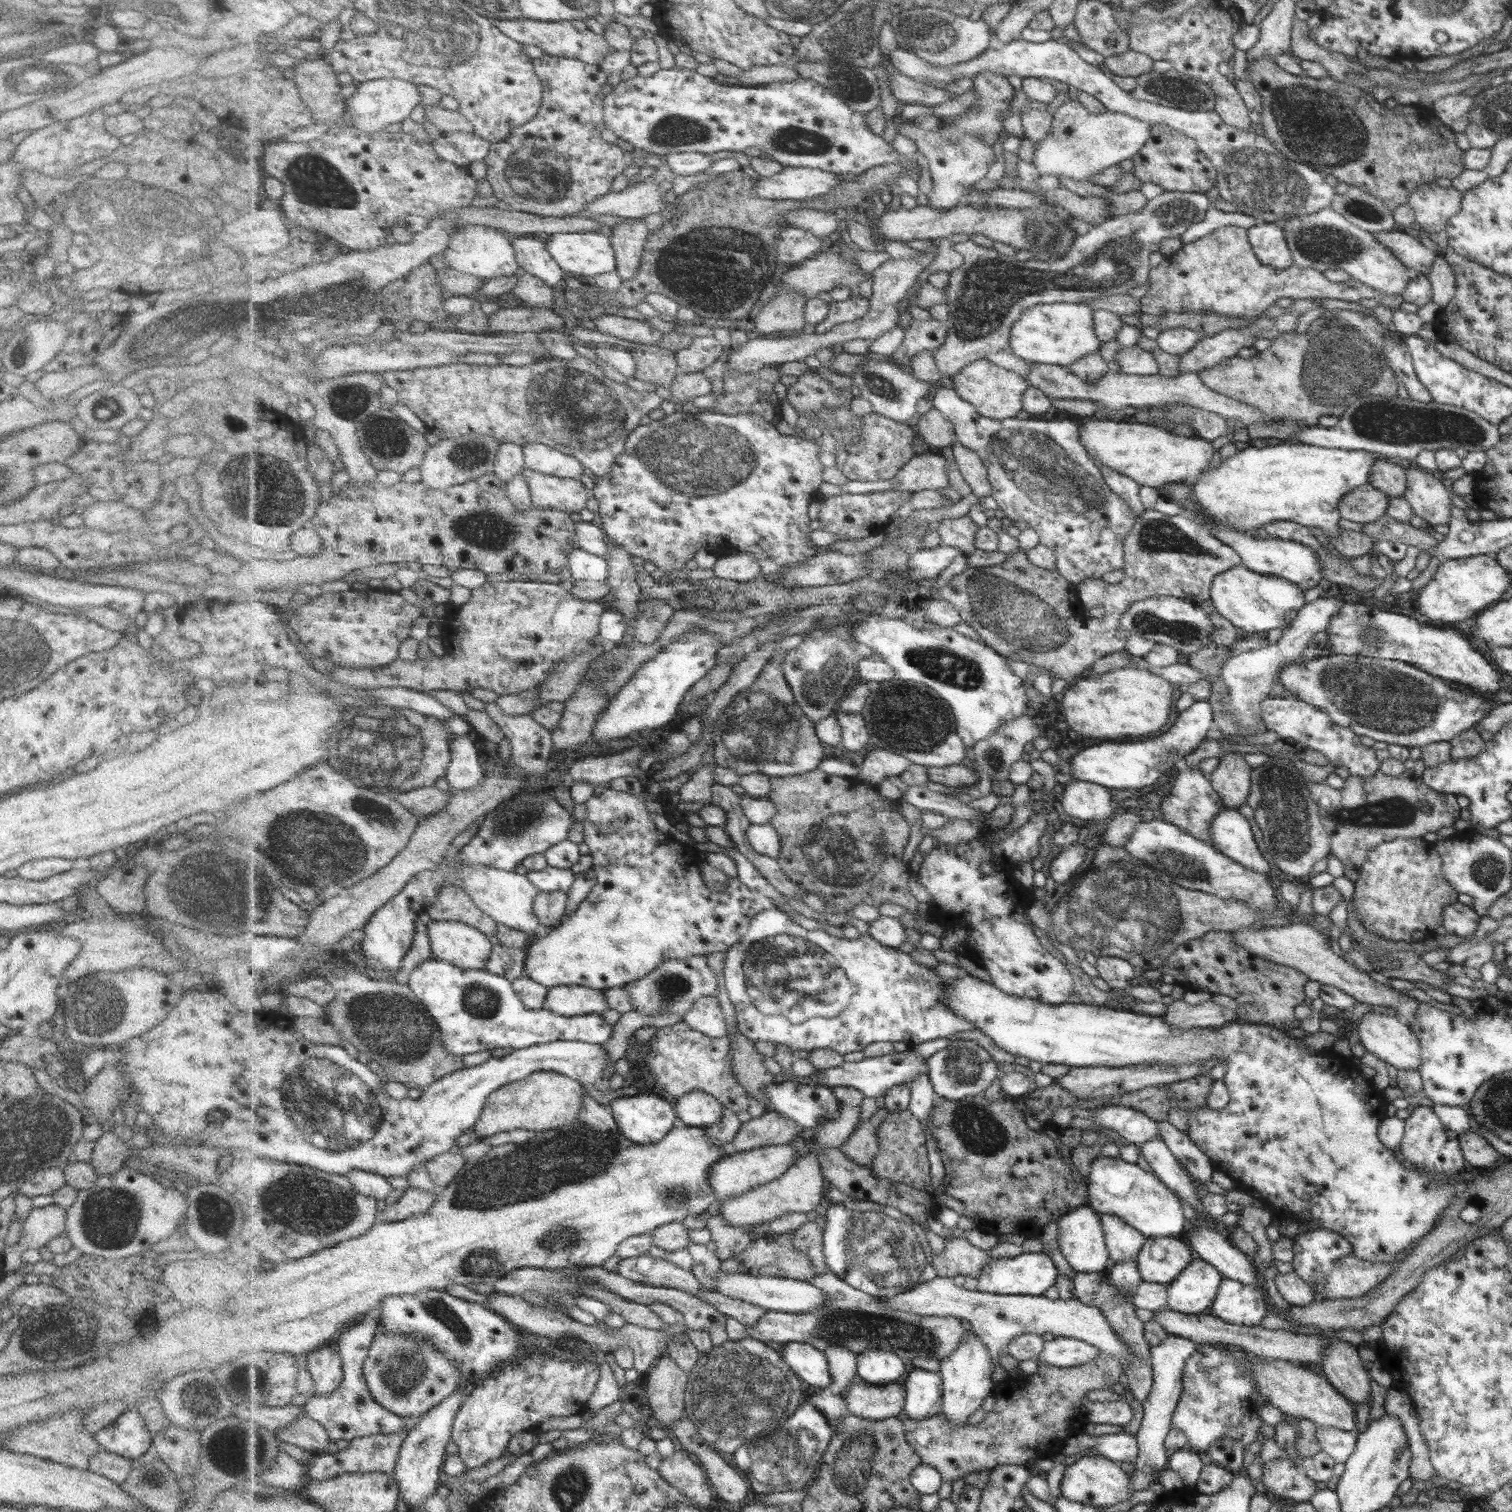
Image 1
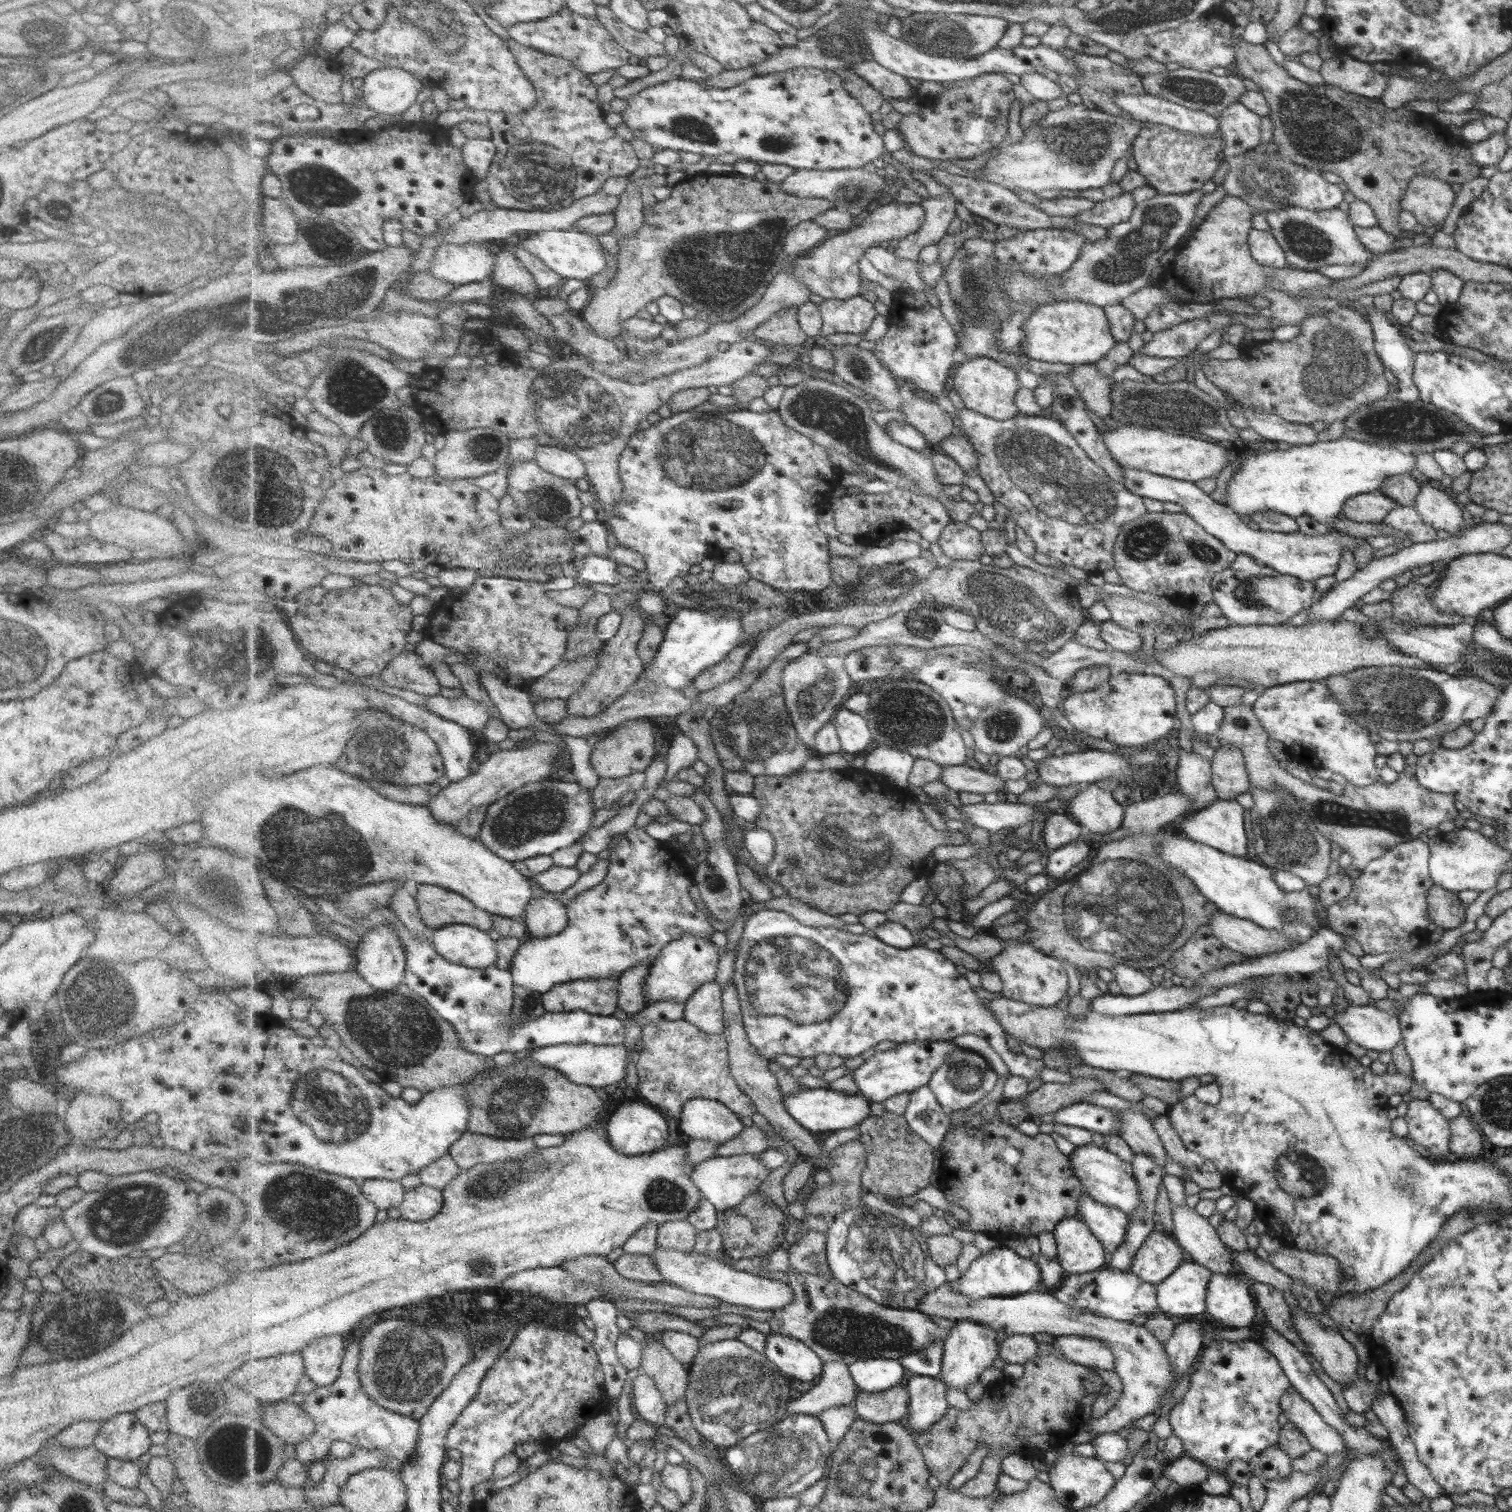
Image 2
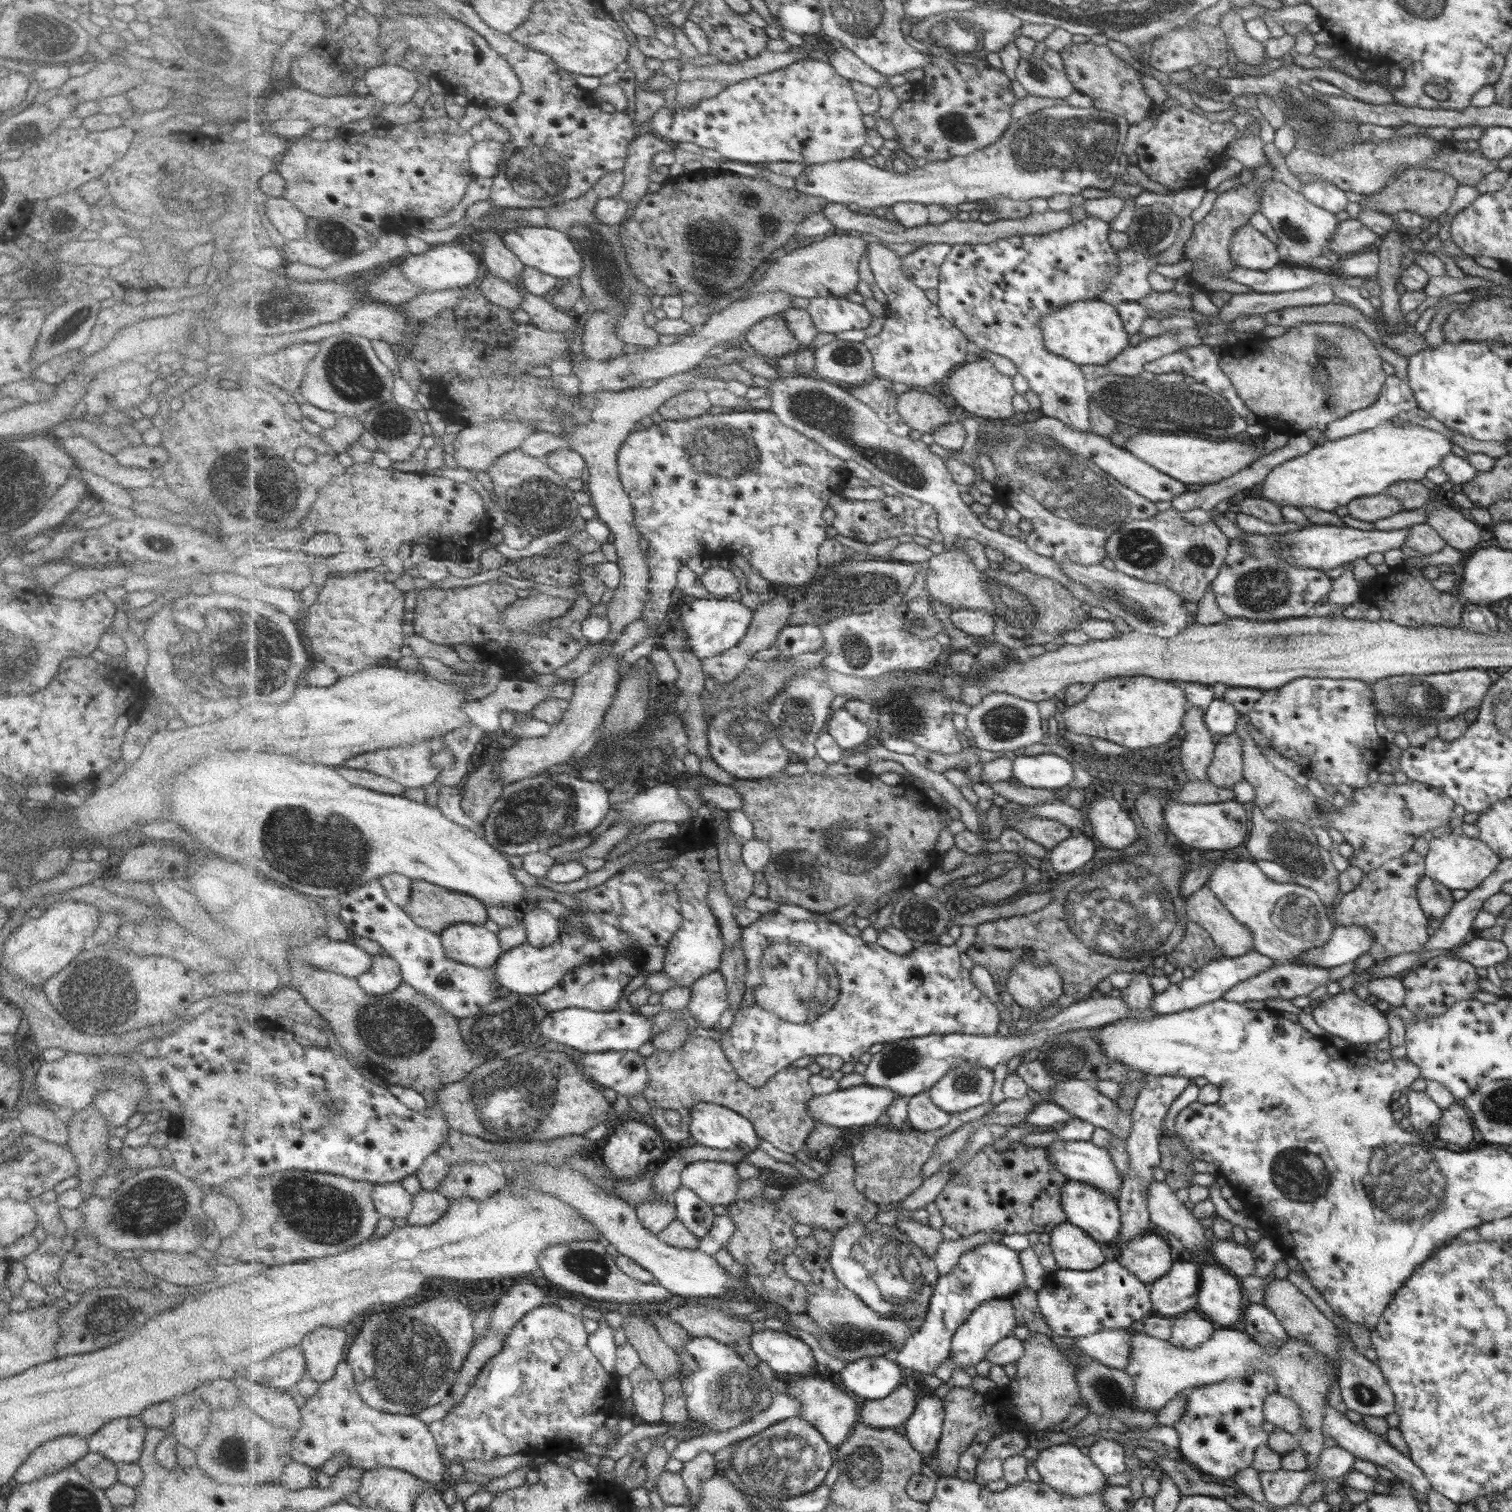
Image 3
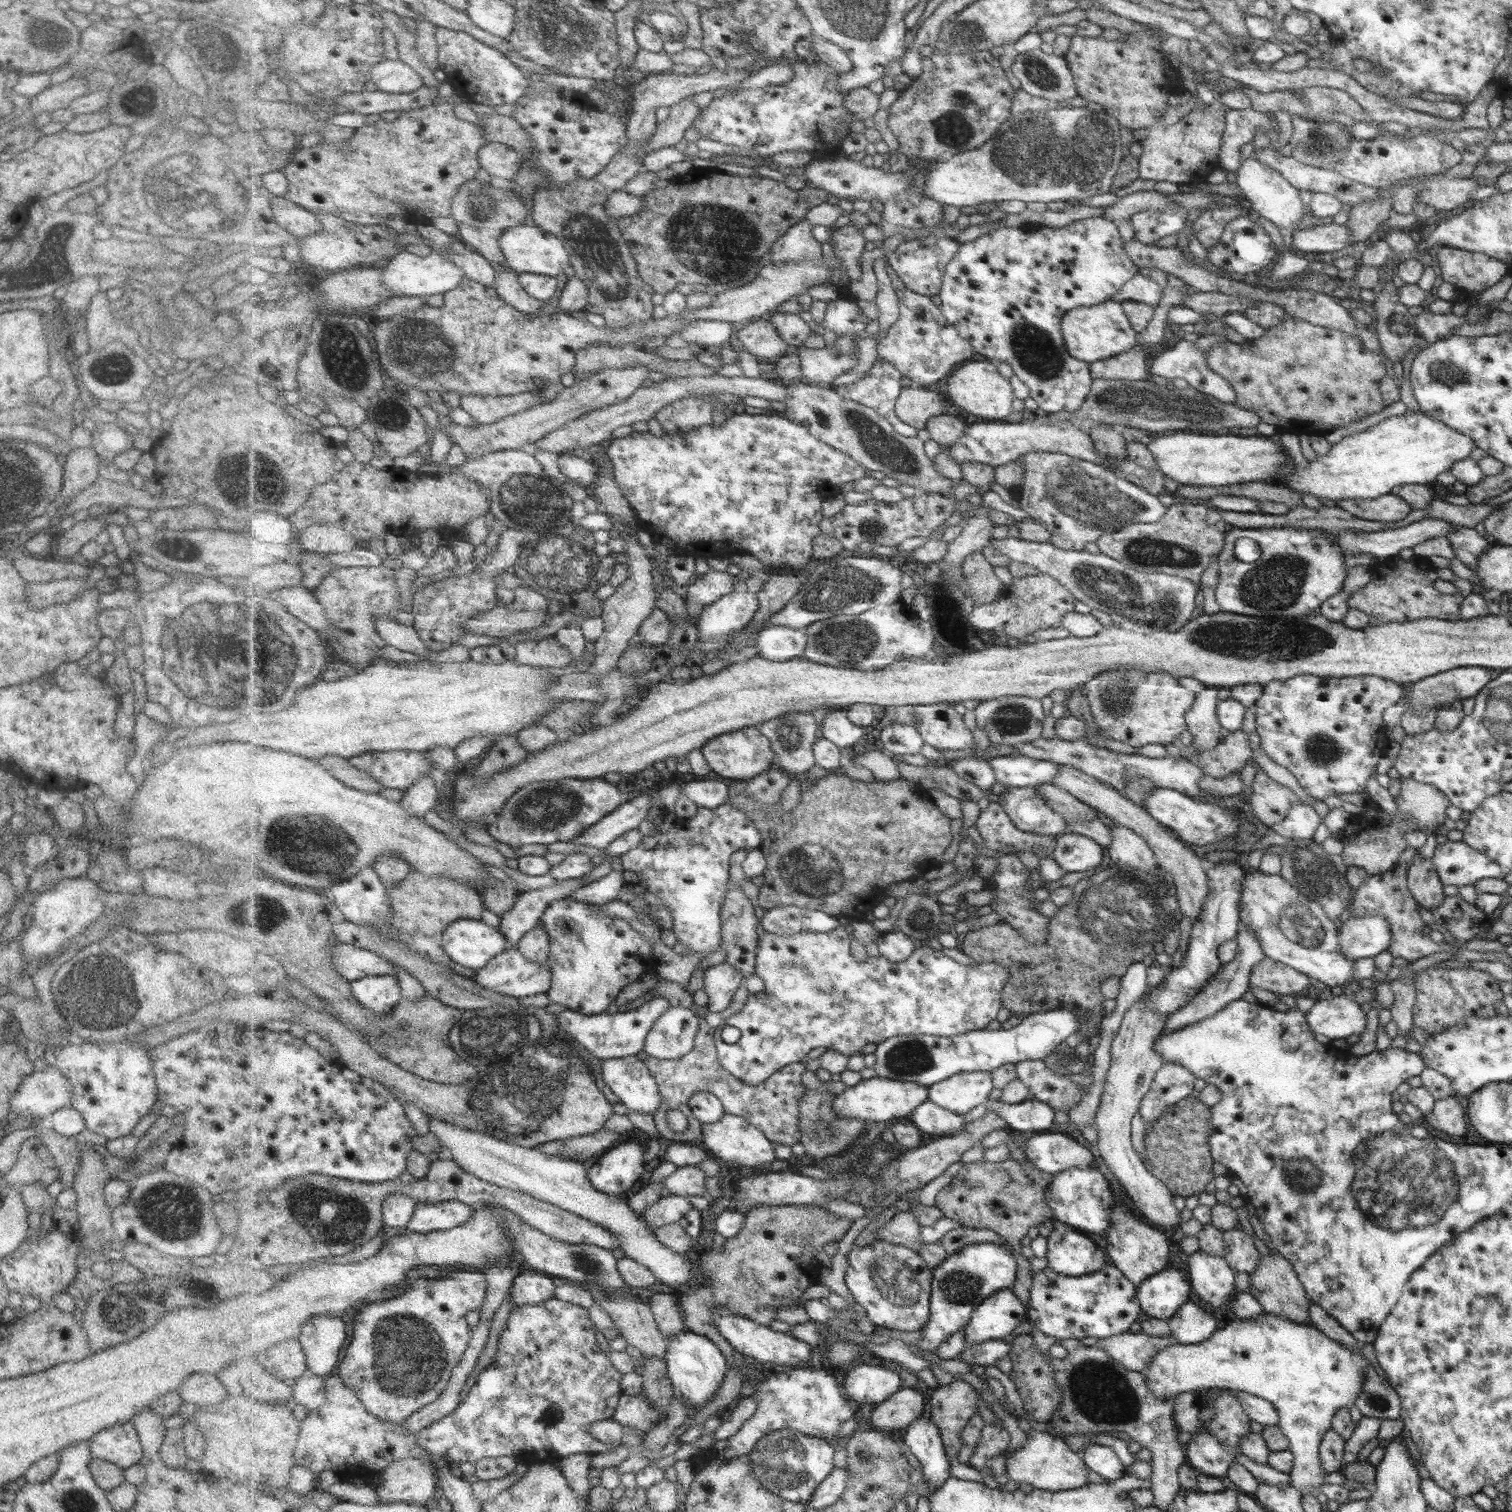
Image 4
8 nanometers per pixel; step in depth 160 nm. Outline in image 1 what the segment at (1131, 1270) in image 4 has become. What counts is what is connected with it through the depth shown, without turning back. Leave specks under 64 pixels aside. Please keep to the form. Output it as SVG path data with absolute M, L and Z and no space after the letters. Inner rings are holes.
M1147 1238L1136 1261L1143 1282L1168 1286L1192 1264L1192 1252L1184 1240Z

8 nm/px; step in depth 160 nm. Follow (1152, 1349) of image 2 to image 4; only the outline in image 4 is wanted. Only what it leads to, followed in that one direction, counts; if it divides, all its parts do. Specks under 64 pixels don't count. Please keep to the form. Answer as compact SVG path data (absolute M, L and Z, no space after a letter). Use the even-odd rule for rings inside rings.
M1262 1313L1258 1318L1250 1320L1233 1321L1225 1327L1218 1329L1210 1339L1199 1344L1182 1345L1176 1344L1170 1346L1162 1351L1156 1353L1155 1358L1149 1363L1149 1367L1142 1372L1147 1379L1149 1389L1157 1395L1175 1395L1182 1394L1185 1392L1193 1392L1193 1390L1200 1390L1205 1388L1219 1388L1219 1389L1230 1389L1232 1391L1244 1391L1248 1394L1254 1394L1269 1400L1276 1409L1279 1416L1278 1426L1282 1431L1282 1434L1289 1440L1289 1449L1293 1454L1293 1467L1289 1472L1289 1478L1291 1479L1291 1486L1296 1488L1301 1495L1306 1494L1316 1495L1318 1488L1324 1485L1323 1478L1328 1475L1324 1472L1320 1466L1320 1460L1318 1457L1318 1446L1322 1442L1322 1437L1328 1430L1331 1429L1331 1422L1335 1418L1335 1414L1340 1409L1352 1407L1356 1399L1359 1397L1359 1392L1363 1389L1363 1382L1367 1377L1367 1367L1369 1366L1368 1360L1361 1352L1352 1352L1348 1350L1346 1346L1342 1346L1332 1338L1328 1338L1327 1334L1324 1334L1319 1327L1311 1325L1311 1323L1297 1323L1292 1322L1291 1319L1285 1319L1273 1314Z

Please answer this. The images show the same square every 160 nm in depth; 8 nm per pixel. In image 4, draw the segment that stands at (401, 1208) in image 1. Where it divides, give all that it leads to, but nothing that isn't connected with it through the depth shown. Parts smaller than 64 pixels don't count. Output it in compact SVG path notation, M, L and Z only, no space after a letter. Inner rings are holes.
M458 1199L440 1202L438 1205L418 1203L415 1219L408 1231L427 1234L454 1229L472 1221L475 1206L460 1202Z

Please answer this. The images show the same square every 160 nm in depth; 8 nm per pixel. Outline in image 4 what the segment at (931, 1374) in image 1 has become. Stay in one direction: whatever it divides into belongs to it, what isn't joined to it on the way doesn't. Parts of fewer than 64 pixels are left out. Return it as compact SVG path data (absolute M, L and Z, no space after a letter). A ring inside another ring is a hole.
M922 1417L902 1434L921 1461L925 1480L934 1492L944 1489L953 1477L951 1456L948 1454L941 1428L933 1417Z

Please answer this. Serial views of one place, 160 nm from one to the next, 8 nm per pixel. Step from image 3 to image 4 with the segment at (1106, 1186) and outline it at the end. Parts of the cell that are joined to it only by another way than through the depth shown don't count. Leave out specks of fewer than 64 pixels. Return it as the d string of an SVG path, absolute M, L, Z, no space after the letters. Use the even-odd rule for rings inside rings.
M1045 1131L1030 1135L1030 1139L1027 1139L1025 1144L1025 1151L1035 1170L1039 1168L1050 1175L1062 1173L1063 1170L1074 1167L1096 1167L1094 1155L1084 1145L1058 1131Z

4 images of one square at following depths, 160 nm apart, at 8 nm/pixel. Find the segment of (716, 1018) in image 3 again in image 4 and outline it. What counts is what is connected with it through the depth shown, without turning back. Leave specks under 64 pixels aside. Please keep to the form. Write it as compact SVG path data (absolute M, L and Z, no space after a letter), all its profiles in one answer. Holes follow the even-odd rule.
M728 962L708 968L706 993L710 996L710 1010L721 1013L730 1008L736 992L745 982L745 974Z

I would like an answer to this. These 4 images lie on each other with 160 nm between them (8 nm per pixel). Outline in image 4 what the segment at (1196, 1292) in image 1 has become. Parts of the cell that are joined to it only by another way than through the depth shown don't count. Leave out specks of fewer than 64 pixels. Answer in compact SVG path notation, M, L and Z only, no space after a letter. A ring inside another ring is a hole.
M1175 1269L1164 1270L1138 1284L1143 1317L1158 1320L1174 1317L1190 1298L1190 1286L1186 1274Z

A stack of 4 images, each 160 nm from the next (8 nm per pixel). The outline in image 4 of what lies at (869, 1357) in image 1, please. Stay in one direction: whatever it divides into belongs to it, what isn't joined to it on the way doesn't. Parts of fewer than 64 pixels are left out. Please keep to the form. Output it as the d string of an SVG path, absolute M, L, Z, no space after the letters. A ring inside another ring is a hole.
M858 1365L846 1375L847 1395L858 1403L871 1406L891 1400L902 1387L902 1376L898 1371L884 1365Z

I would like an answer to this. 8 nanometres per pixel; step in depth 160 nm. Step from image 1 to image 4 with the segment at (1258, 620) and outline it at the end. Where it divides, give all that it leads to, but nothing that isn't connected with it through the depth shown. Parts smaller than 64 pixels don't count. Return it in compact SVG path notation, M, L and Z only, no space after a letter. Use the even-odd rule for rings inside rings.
M1281 526L1277 528L1260 528L1260 530L1242 530L1230 527L1224 534L1224 546L1219 557L1219 583L1216 589L1217 603L1222 611L1254 617L1298 616L1317 613L1324 601L1330 600L1346 584L1346 564L1340 547L1334 536L1324 530L1308 530L1303 527ZM1250 538L1260 546L1258 560L1247 563L1234 556L1236 541Z

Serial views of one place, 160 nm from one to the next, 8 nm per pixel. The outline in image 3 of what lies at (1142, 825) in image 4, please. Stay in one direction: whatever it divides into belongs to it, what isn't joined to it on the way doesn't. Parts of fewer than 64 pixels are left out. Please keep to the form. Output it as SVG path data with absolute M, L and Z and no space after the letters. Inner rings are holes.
M1202 886L1185 901L1189 920L1211 934L1222 956L1234 958L1254 950L1252 933L1235 919L1210 887Z

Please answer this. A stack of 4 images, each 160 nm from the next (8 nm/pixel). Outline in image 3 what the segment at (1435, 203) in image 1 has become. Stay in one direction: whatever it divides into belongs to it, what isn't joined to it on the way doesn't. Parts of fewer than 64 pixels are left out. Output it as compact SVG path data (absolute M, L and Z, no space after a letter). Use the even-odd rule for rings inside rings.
M1418 166L1408 168L1395 176L1381 191L1365 198L1361 202L1361 211L1367 208L1368 210L1374 210L1385 215L1392 214L1393 216L1402 211L1410 211L1419 214L1422 218L1428 219L1430 217L1434 220L1450 208L1458 186L1459 182L1453 176L1444 172Z

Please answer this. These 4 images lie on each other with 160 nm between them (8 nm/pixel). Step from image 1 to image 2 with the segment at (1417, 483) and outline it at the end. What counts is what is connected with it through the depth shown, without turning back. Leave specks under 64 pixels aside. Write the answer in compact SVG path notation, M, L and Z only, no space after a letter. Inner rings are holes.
M1421 483L1421 491L1416 497L1414 508L1424 524L1451 535L1458 535L1469 520L1462 505L1446 495L1443 488L1435 483Z

